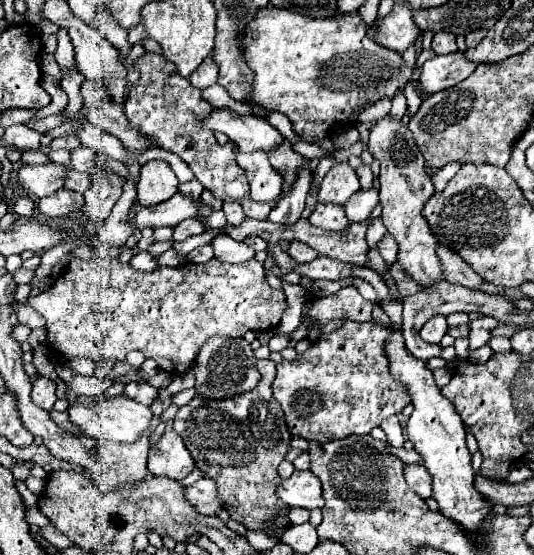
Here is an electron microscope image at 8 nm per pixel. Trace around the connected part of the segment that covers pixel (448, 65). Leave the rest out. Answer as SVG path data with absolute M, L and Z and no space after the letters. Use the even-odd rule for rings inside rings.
M460 51L448 55L436 55L426 61L420 75L420 87L426 95L434 95L436 91L444 91L446 87L454 87L464 81L476 69L474 63L466 61Z

